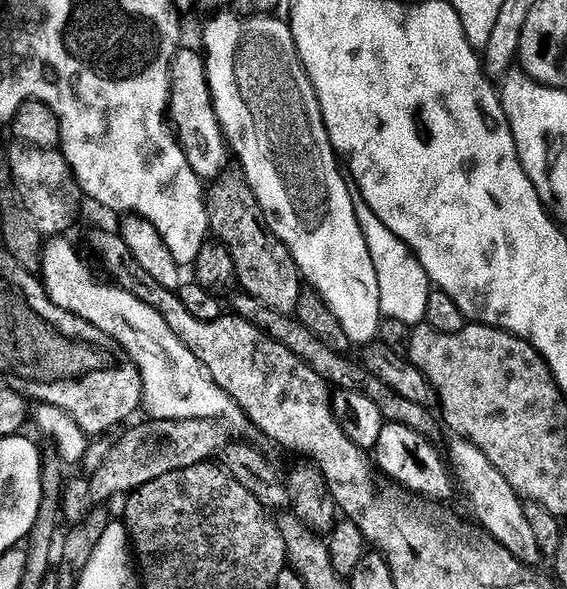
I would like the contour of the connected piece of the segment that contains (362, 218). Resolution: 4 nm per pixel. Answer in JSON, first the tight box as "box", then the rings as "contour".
{"box":[347,181,432,328],"contour":[[[348,181],[347,189],[354,204],[358,224],[362,228],[366,246],[370,251],[371,262],[374,263],[375,274],[378,277],[379,306],[381,315],[387,319],[398,320],[409,328],[415,327],[425,321],[426,308],[432,283],[424,267],[418,262],[415,255],[398,238],[368,206],[362,198],[361,190],[357,184]]]}

